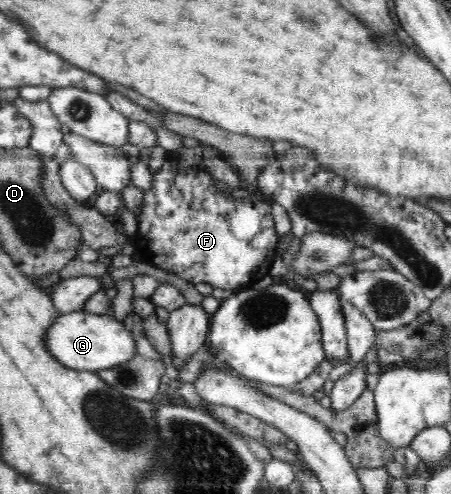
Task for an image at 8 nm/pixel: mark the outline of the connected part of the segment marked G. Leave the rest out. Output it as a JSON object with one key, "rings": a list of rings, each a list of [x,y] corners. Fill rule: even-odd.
{"rings":[[[83,309],[56,315],[45,331],[45,347],[49,355],[64,366],[93,372],[119,367],[123,361],[132,359],[137,353],[134,337],[121,320],[112,315],[86,313]]]}

